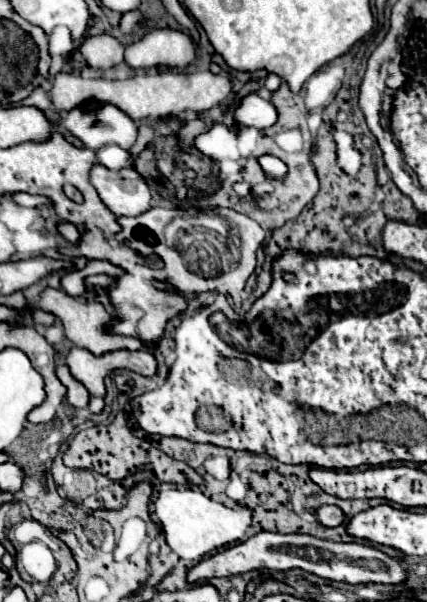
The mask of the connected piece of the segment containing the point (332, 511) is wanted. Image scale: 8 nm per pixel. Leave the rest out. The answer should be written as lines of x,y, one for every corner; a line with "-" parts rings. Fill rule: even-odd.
323,505
315,513
319,517
319,523
325,527
337,527
345,521
345,513
341,513
341,509
337,505

